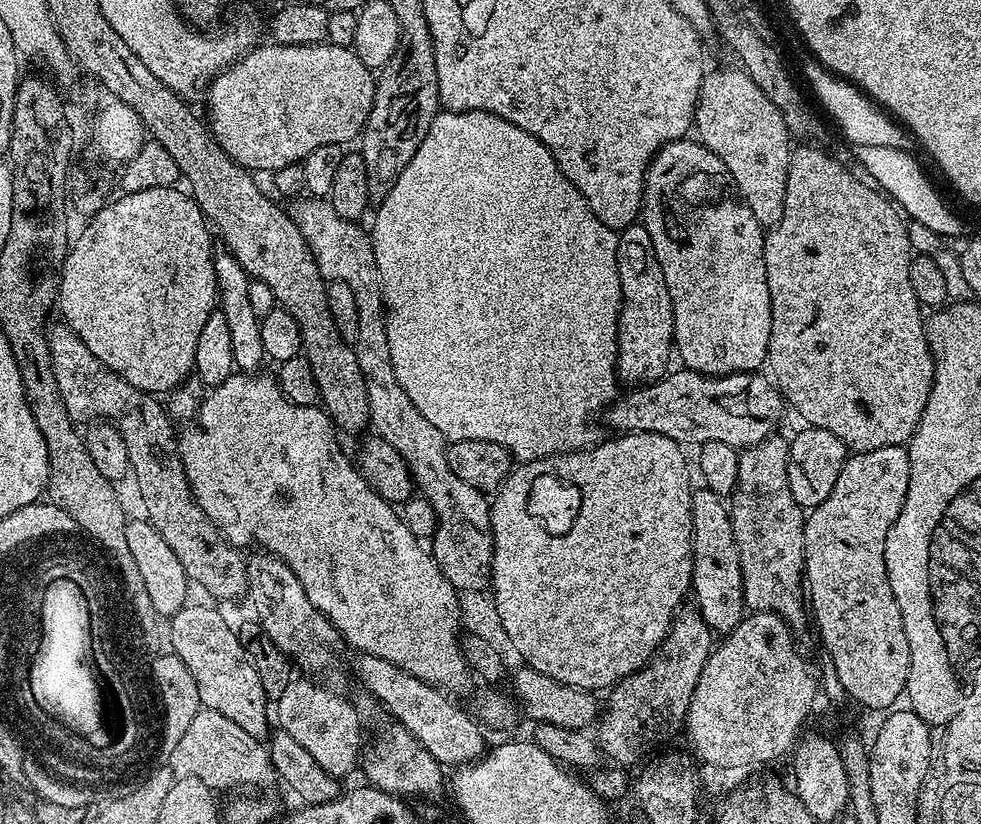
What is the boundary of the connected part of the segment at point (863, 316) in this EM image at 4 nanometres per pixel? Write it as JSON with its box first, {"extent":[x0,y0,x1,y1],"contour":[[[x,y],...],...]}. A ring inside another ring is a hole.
{"extent":[764,146,936,453],"contour":[[[820,146],[793,147],[786,178],[786,198],[782,218],[773,228],[767,229],[764,237],[766,282],[770,290],[772,307],[767,371],[785,401],[791,407],[792,404],[796,407],[796,412],[804,419],[805,425],[830,430],[830,434],[834,434],[834,438],[841,440],[853,453],[869,452],[891,444],[907,445],[922,418],[922,410],[932,389],[932,375],[936,365],[932,361],[932,351],[926,342],[924,333],[926,320],[923,315],[920,317],[922,305],[916,300],[914,290],[911,289],[910,268],[914,250],[912,250],[912,240],[908,237],[908,228],[896,217],[897,205],[871,183],[865,183],[863,184],[850,169],[843,168],[830,153],[823,152]]]}

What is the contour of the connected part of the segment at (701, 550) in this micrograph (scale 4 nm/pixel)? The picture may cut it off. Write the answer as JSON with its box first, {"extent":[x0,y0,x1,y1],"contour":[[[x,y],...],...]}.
{"extent":[690,486,746,634],"contour":[[[696,486],[691,489],[690,514],[692,515],[692,583],[690,588],[694,596],[696,592],[697,603],[695,605],[705,620],[705,624],[713,633],[727,634],[736,629],[738,622],[746,615],[744,579],[740,565],[740,551],[732,529],[732,514],[725,497],[719,496],[717,492],[706,486]]]}

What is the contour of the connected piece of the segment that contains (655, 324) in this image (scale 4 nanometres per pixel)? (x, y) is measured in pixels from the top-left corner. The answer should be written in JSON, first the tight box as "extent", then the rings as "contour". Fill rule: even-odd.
{"extent":[616,223,674,386],"contour":[[[643,223],[631,224],[629,228],[619,233],[616,241],[616,269],[620,283],[620,317],[616,327],[616,374],[628,386],[643,386],[660,379],[669,367],[668,355],[674,352],[674,314],[670,294],[664,285],[662,266],[658,266],[658,258],[654,254],[654,242],[650,242],[650,234]]]}

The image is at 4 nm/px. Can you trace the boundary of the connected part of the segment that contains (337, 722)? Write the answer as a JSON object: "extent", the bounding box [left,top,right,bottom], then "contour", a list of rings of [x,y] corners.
{"extent":[274,678,362,778],"contour":[[[296,678],[293,679],[293,682],[290,686],[286,686],[286,694],[282,694],[282,698],[278,701],[275,701],[274,704],[274,716],[276,719],[276,716],[278,719],[279,727],[282,727],[286,730],[286,733],[290,734],[291,737],[295,739],[299,743],[299,745],[302,746],[303,750],[306,750],[307,753],[311,755],[312,758],[314,758],[314,762],[318,764],[321,768],[329,772],[330,775],[335,776],[337,778],[344,778],[344,775],[347,774],[348,771],[351,770],[352,767],[357,767],[358,761],[361,759],[362,751],[360,752],[360,716],[358,713],[356,713],[356,708],[354,705],[351,704],[350,701],[347,700],[344,696],[339,696],[336,692],[331,692],[328,688],[323,688],[320,684],[315,684],[315,679],[312,678]]]}

